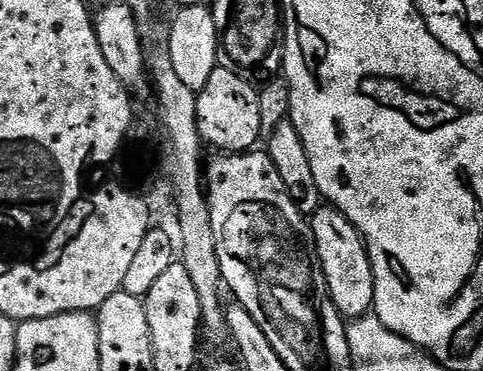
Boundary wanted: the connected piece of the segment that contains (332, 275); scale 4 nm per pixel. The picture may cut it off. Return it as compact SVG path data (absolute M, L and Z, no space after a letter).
M329 204L319 206L316 213L309 215L308 221L332 304L336 304L343 319L367 317L374 305L374 273L370 253L366 251L366 239L344 212Z

